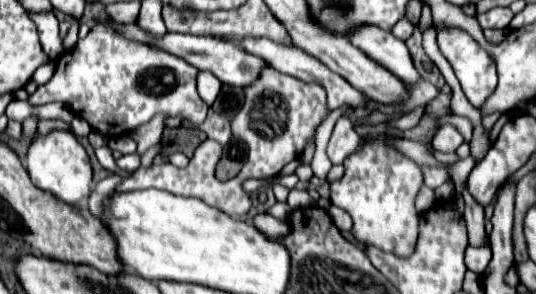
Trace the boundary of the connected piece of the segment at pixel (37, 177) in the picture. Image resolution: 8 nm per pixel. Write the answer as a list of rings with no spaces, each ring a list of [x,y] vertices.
[[[52,130],[44,136],[36,136],[28,148],[26,156],[26,170],[34,182],[34,186],[52,192],[58,200],[68,204],[76,204],[82,198],[88,198],[90,184],[92,184],[92,166],[88,160],[86,150],[76,140],[70,130]]]

